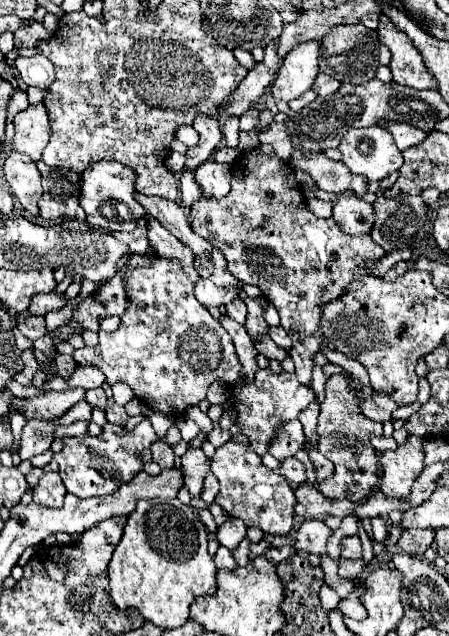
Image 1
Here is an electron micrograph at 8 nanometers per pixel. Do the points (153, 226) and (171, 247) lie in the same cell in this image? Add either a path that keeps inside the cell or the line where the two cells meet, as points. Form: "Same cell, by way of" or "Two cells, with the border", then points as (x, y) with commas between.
Same cell, by way of (166, 237)

